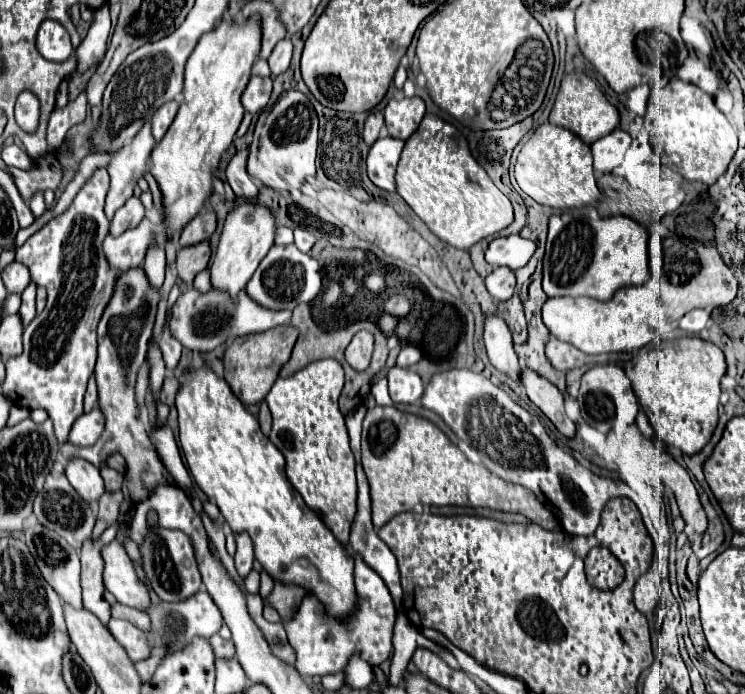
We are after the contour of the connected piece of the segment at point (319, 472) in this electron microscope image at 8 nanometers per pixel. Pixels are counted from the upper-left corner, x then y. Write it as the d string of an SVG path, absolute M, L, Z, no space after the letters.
M322 359L314 361L302 371L294 373L286 379L276 379L274 387L270 389L266 403L272 413L272 443L284 453L286 457L286 475L294 489L304 497L306 505L316 511L320 519L332 529L336 539L340 539L344 545L348 545L350 527L356 515L356 473L354 473L354 455L348 443L348 433L344 425L344 415L338 409L338 397L344 387L344 369L336 359Z

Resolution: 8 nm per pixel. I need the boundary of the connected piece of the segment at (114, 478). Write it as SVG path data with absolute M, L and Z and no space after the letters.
M105 467L100 470L101 476L104 481L106 492L114 492L120 490L124 480L120 480L122 476L119 472L105 471Z

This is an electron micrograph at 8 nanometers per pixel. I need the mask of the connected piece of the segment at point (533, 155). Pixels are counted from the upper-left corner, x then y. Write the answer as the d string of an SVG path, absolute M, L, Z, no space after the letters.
M542 123L524 143L514 165L514 177L528 197L538 201L540 205L554 209L584 207L596 203L600 197L592 171L590 145L586 145L572 131L556 127L552 123Z

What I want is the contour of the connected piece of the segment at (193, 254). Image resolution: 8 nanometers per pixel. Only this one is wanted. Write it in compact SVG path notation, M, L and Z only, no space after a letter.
M202 241L202 243L190 245L190 247L182 247L178 251L178 257L176 257L178 277L190 287L196 273L200 273L200 271L204 271L208 267L210 257L212 257L210 241Z

